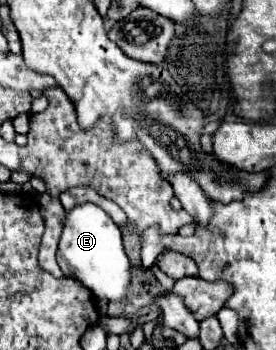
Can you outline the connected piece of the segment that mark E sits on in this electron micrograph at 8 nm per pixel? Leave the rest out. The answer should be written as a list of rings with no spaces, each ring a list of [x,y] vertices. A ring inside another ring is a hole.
[[[93,203],[77,205],[67,213],[57,251],[57,263],[67,277],[75,277],[97,299],[105,299],[107,303],[123,301],[131,289],[131,263],[123,249],[121,231],[115,221]]]

